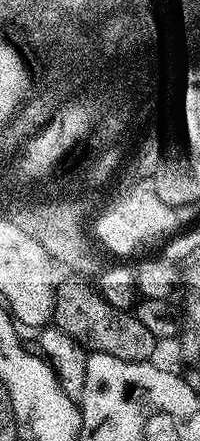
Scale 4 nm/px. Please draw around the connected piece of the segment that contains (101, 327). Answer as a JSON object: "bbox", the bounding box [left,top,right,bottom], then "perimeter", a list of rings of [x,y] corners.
{"bbox":[53,279,158,361],"perimeter":[[[69,279],[56,287],[53,307],[55,328],[66,331],[70,339],[93,353],[114,355],[116,361],[148,361],[158,345],[158,339],[131,312],[114,307],[101,295],[95,284],[87,285],[82,279]]]}

